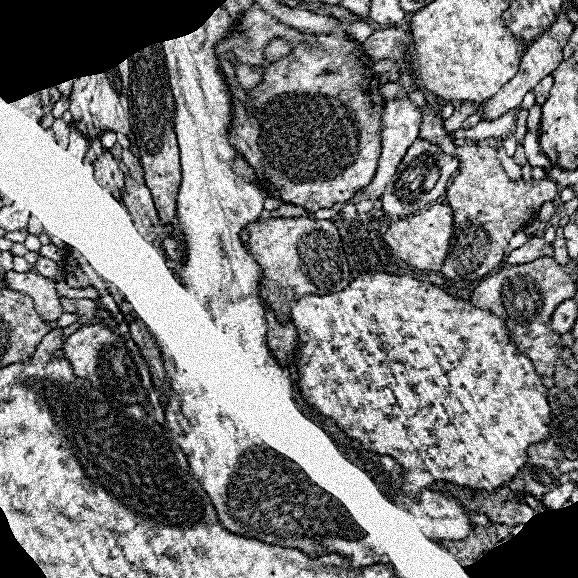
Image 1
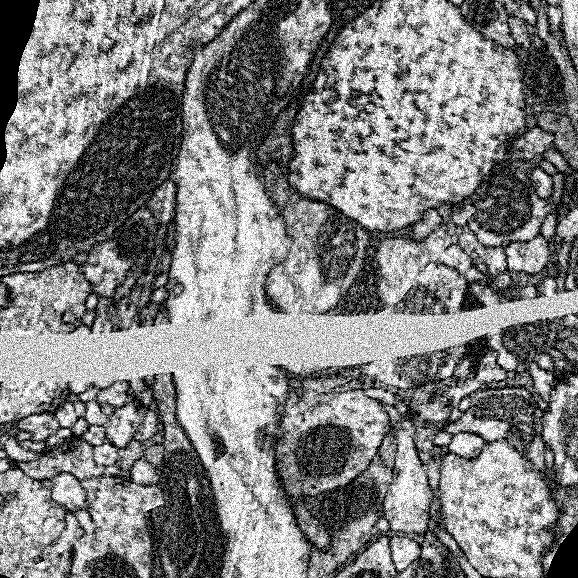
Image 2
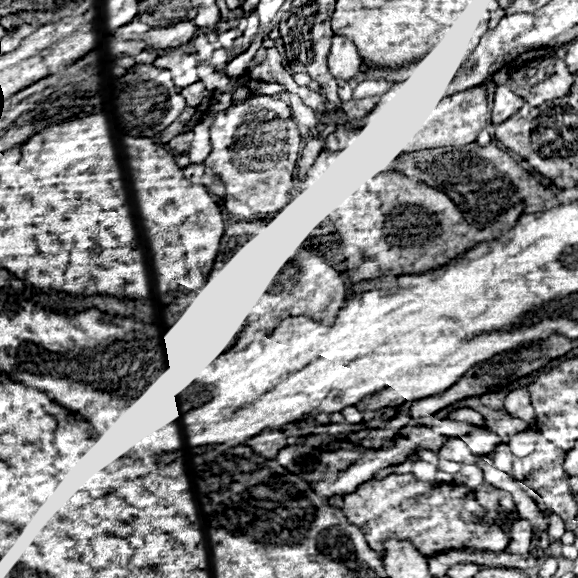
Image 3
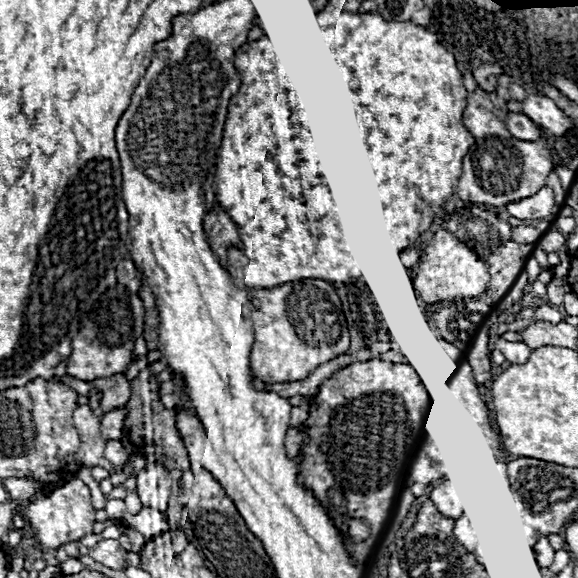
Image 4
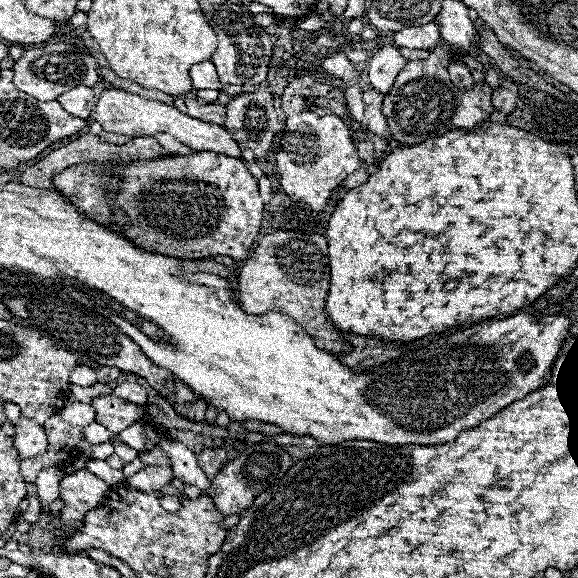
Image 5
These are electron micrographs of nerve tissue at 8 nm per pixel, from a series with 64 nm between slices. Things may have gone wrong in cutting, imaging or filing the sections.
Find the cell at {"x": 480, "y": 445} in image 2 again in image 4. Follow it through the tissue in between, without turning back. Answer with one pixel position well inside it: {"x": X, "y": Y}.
{"x": 517, "y": 352}

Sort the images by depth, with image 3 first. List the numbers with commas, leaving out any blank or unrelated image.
3, 2, 5, 4, 1

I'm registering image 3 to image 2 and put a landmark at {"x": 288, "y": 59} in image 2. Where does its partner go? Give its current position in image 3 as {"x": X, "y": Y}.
{"x": 81, "y": 328}

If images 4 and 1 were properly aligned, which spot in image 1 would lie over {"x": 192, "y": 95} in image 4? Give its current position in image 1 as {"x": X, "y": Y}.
{"x": 319, "y": 500}

